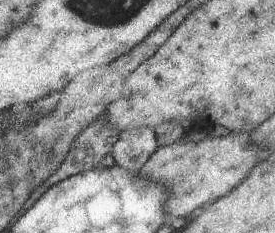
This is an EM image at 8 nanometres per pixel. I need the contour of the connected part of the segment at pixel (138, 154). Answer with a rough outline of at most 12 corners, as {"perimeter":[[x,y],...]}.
{"perimeter":[[154,129],[122,132],[111,155],[138,172],[159,148]]}

